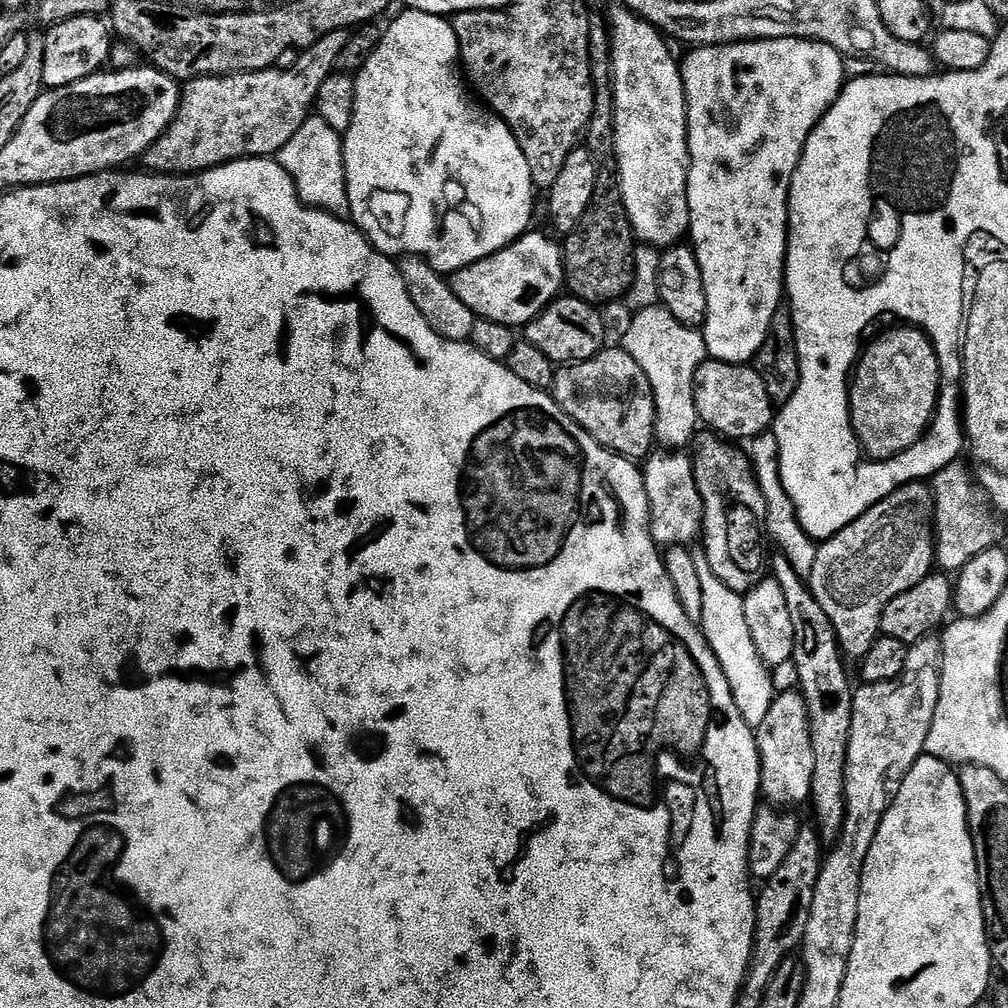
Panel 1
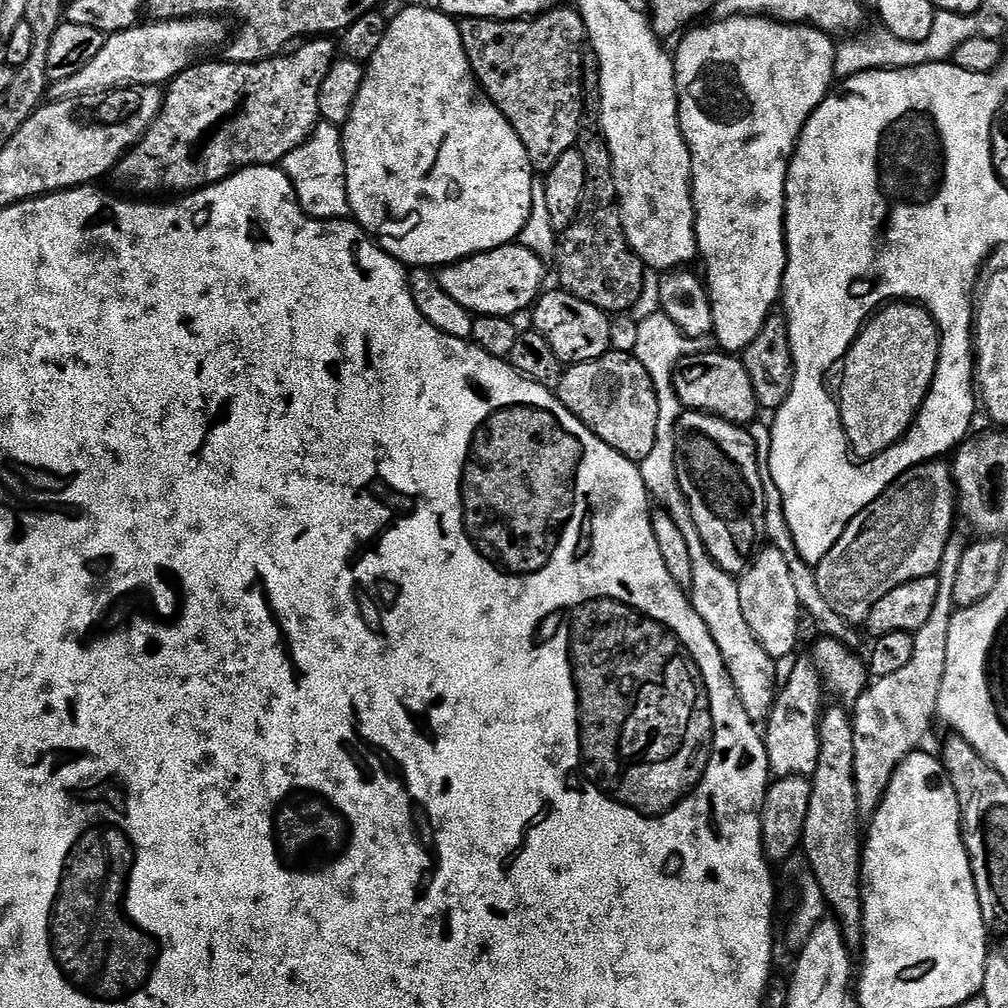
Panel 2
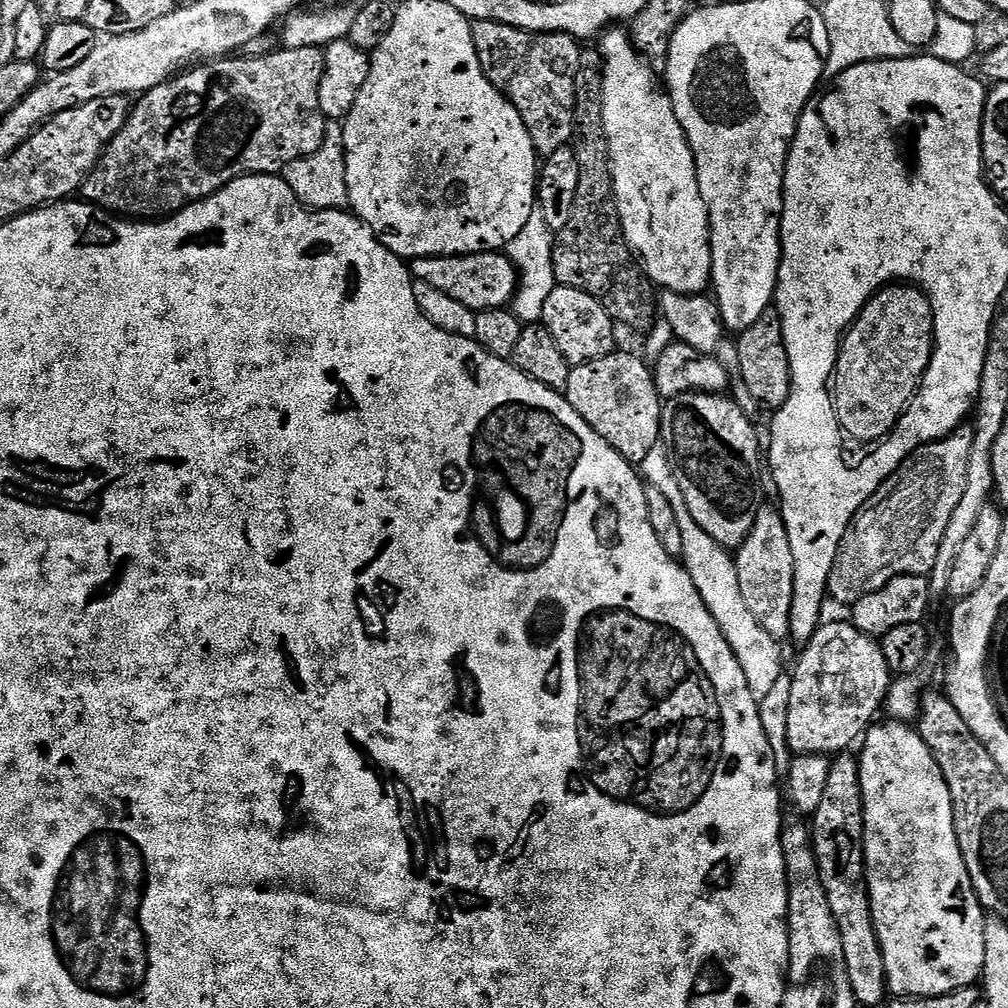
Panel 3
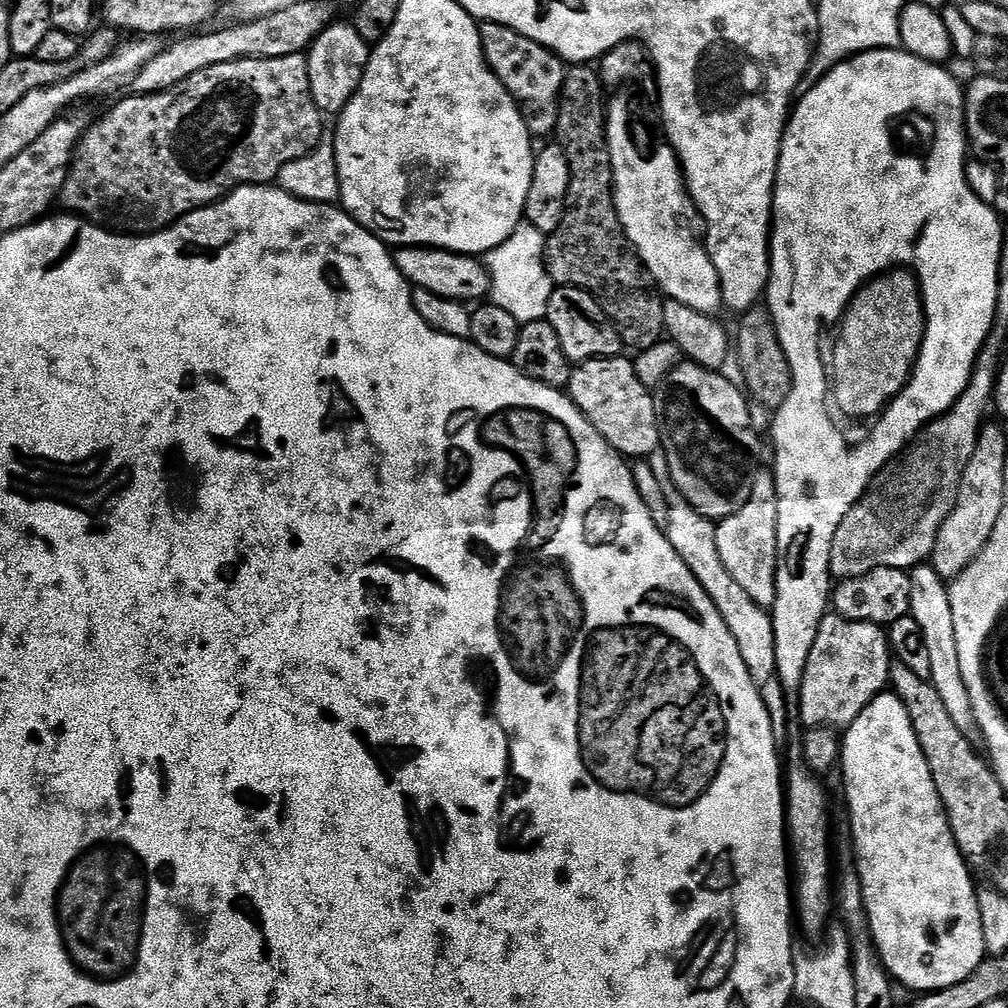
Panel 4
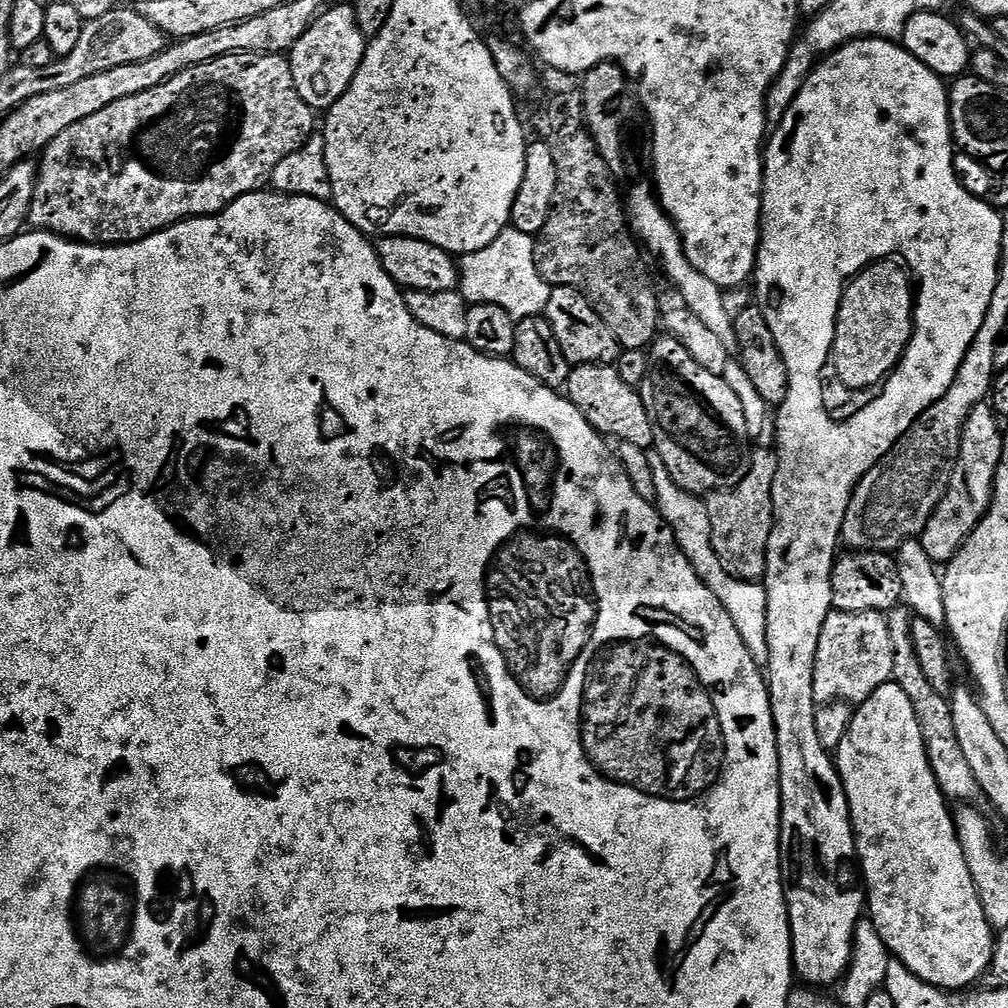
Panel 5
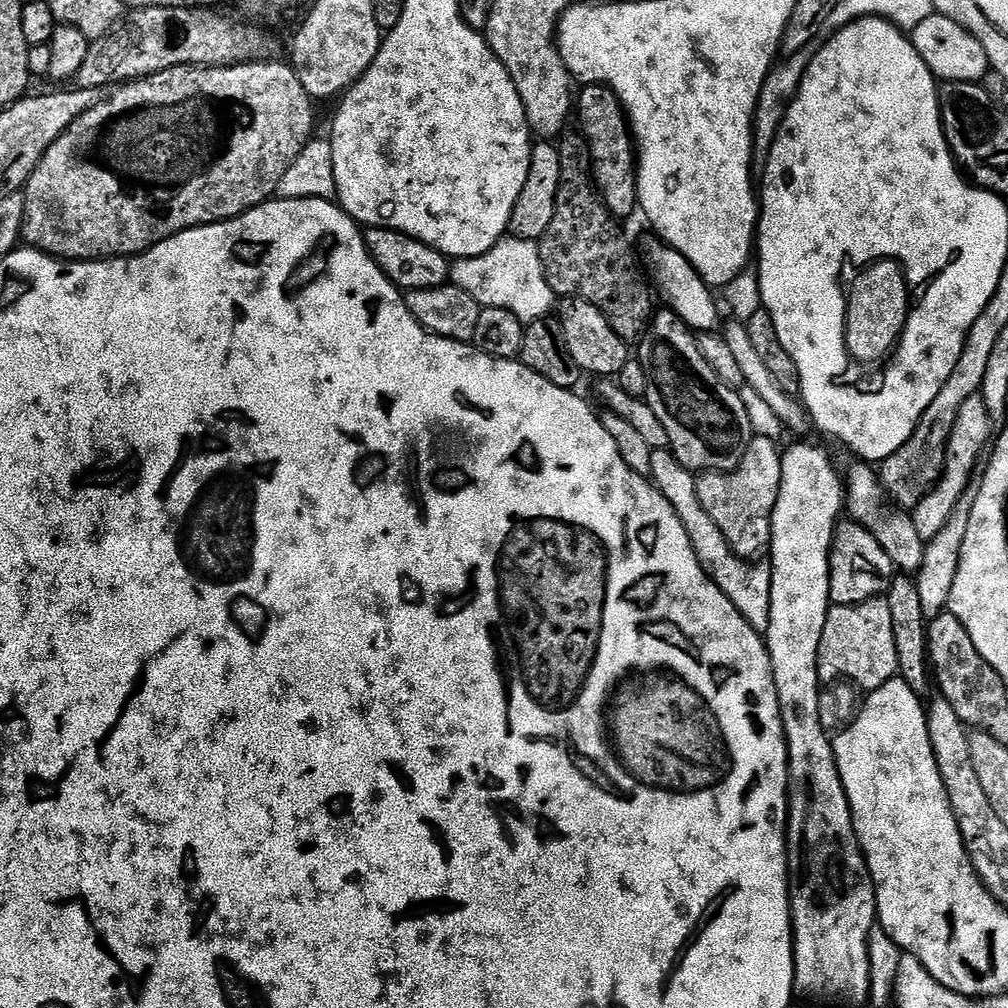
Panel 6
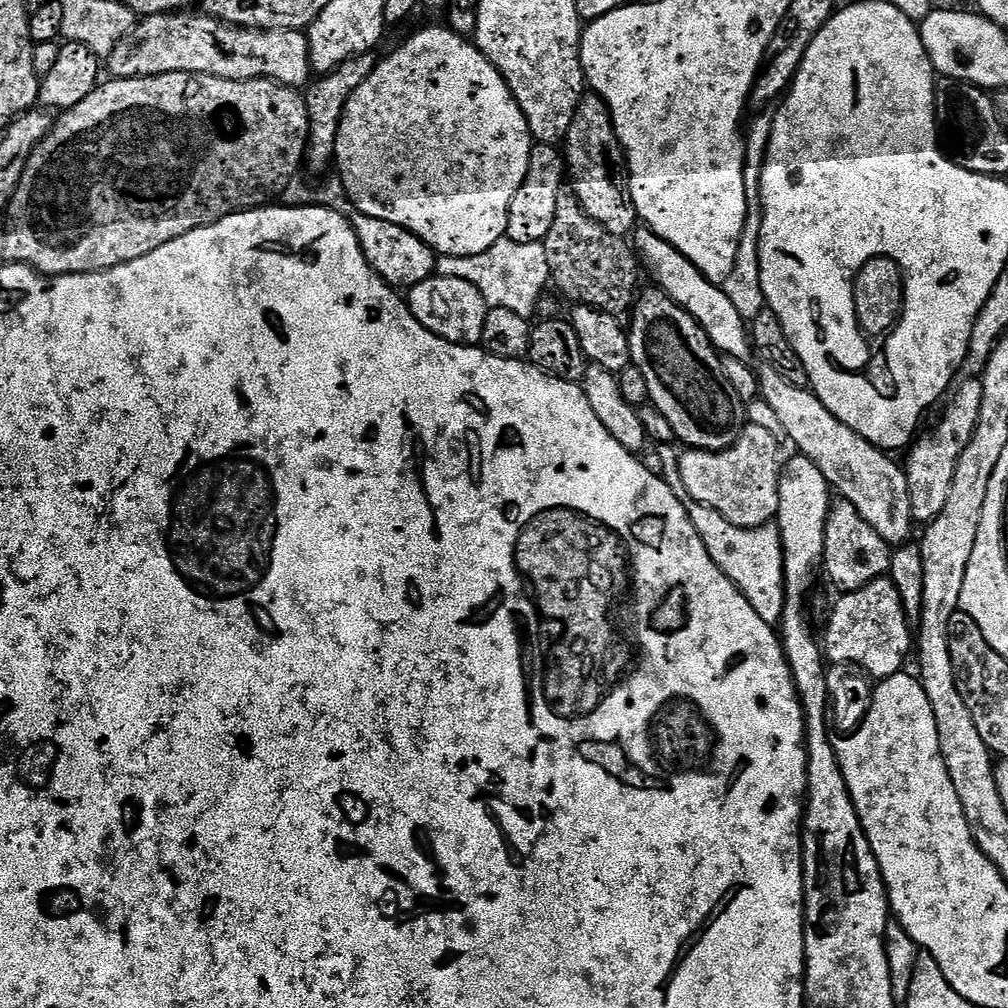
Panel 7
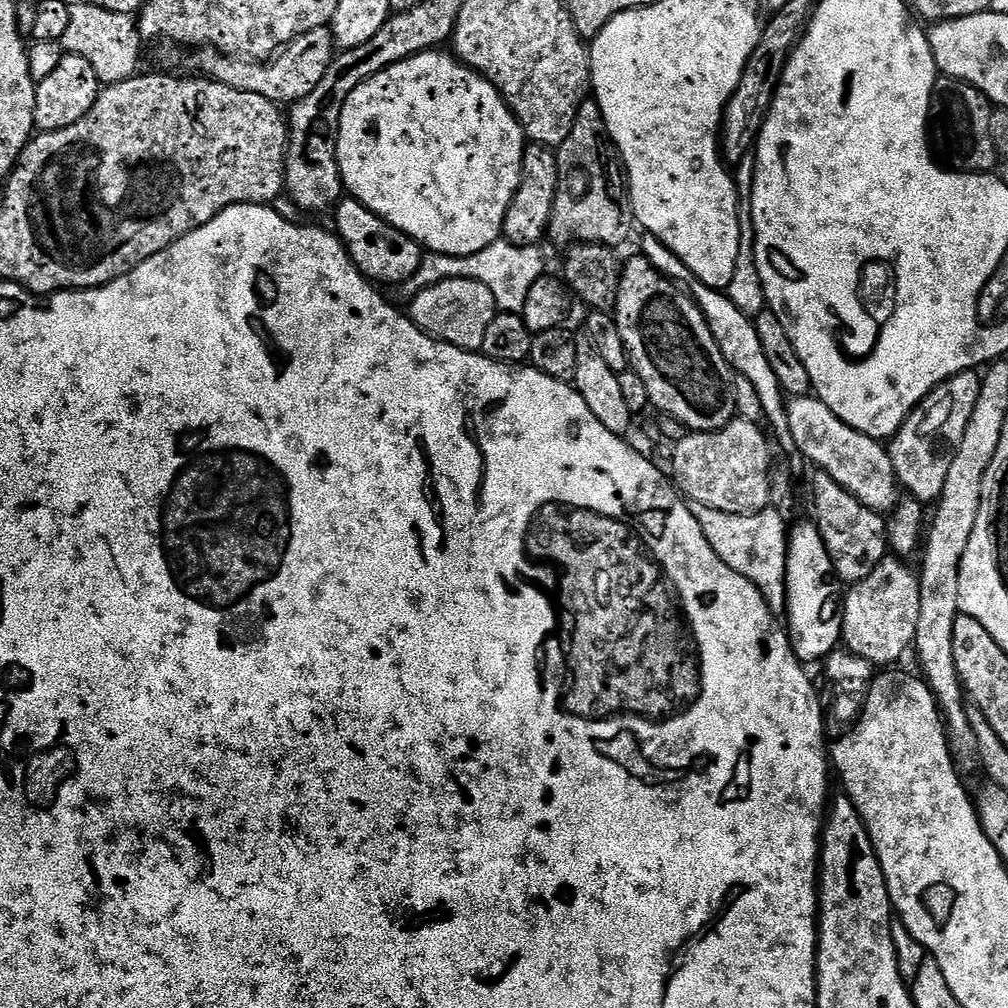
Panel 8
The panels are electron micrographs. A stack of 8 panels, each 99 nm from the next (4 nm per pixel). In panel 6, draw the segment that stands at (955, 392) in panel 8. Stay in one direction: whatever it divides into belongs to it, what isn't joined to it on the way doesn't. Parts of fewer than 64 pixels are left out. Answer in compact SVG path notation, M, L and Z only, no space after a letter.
M974 395L966 400L953 427L952 438L948 443L948 461L944 464L944 474L936 487L924 497L924 501L911 513L914 526L918 526L918 534L922 534L925 542L933 540L948 524L948 519L957 508L961 507L964 491L972 480L972 471L976 468L976 459L985 452L993 439L994 421L988 412L983 395Z

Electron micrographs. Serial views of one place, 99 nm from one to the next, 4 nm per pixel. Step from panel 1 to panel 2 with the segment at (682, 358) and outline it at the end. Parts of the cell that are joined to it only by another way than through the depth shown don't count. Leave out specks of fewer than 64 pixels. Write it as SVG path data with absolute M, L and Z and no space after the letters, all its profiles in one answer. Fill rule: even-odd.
M653 310L637 326L636 341L630 345L630 348L636 360L642 362L642 366L652 383L653 390L656 392L658 402L658 426L656 427L654 448L638 464L644 479L644 485L649 497L655 503L657 500L660 503L657 505L662 506L663 511L669 512L674 518L674 522L678 522L678 524L694 524L694 518L688 509L688 499L682 494L682 486L676 477L676 437L674 429L676 427L676 420L680 417L682 405L672 385L674 370L681 358L693 351L693 341L684 336L682 330L678 330L678 326L674 326L674 322L670 322L670 318L666 318L663 312ZM678 516L682 516L682 518L678 518Z

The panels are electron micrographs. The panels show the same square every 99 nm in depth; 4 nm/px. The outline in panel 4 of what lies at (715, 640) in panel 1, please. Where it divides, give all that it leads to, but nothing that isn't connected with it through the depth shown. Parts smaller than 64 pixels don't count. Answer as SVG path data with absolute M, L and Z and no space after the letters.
M680 492L666 494L669 521L666 525L667 535L676 545L678 554L690 566L694 578L710 594L714 606L722 614L726 626L730 626L730 634L734 634L734 642L738 642L738 650L742 650L742 658L752 672L756 683L763 685L777 675L776 670L776 635L769 609L754 603L750 594L734 582L730 570L722 562L722 554L718 552L717 525L702 514L698 514L688 505L688 499Z

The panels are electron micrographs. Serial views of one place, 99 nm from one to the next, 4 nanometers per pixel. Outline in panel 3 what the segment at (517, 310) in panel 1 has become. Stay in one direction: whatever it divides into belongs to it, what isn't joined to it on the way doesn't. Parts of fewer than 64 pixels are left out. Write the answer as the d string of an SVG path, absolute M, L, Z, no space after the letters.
M500 250L470 252L466 256L423 256L421 260L411 261L410 271L416 280L442 290L442 294L450 294L450 298L475 313L511 305L518 287L516 267Z

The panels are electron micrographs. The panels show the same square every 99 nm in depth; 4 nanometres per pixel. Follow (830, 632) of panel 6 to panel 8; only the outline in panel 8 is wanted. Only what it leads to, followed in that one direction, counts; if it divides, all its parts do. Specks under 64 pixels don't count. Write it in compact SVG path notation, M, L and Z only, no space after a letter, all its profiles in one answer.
M885 558L866 578L847 589L842 600L842 617L844 616L843 647L868 659L875 666L892 666L895 660L904 656L904 651L913 647L918 630L918 606L920 605L920 577L907 568L900 558Z

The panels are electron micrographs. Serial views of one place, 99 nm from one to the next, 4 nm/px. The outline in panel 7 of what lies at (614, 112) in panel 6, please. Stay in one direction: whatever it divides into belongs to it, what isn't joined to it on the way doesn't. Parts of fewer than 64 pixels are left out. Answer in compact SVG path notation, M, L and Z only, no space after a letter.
M585 91L578 102L568 137L562 142L562 151L567 179L571 181L570 187L584 212L594 218L594 222L610 230L610 234L627 237L637 227L638 217L629 185L620 184L620 179L626 176L624 147L620 145L610 110L598 93Z

